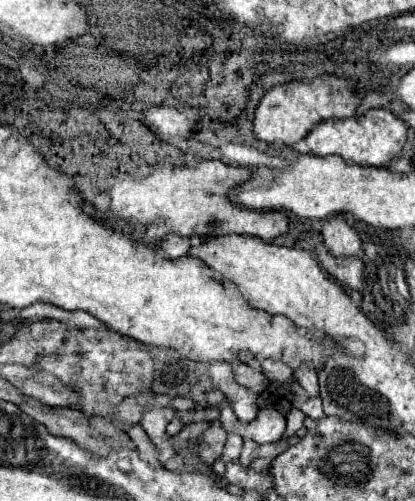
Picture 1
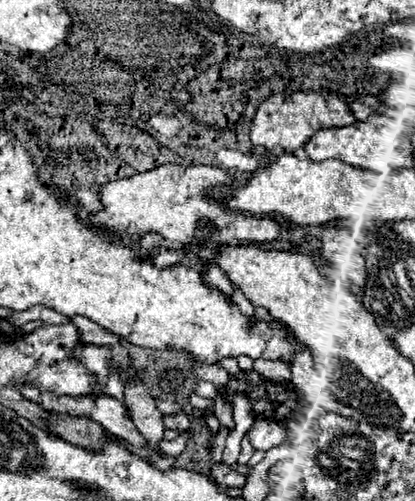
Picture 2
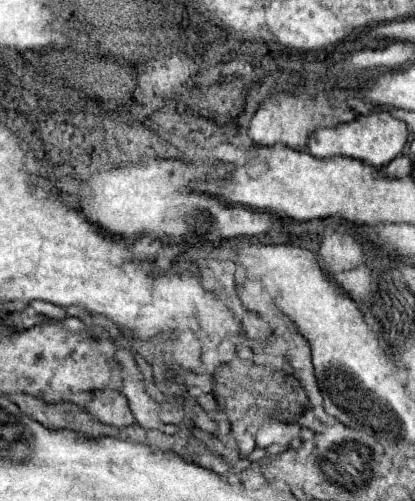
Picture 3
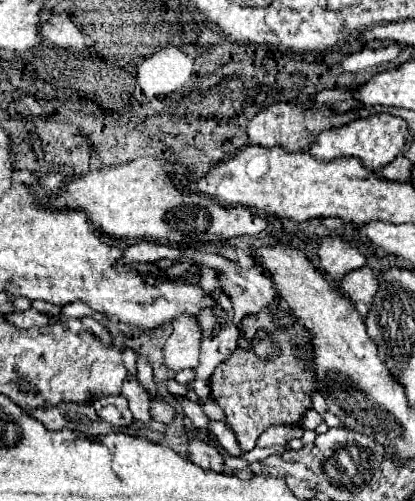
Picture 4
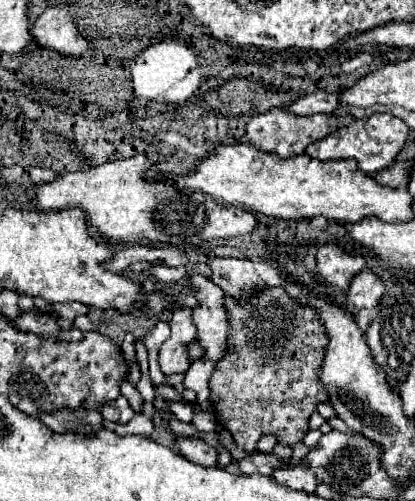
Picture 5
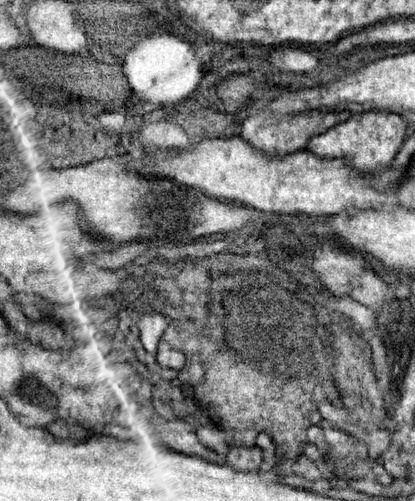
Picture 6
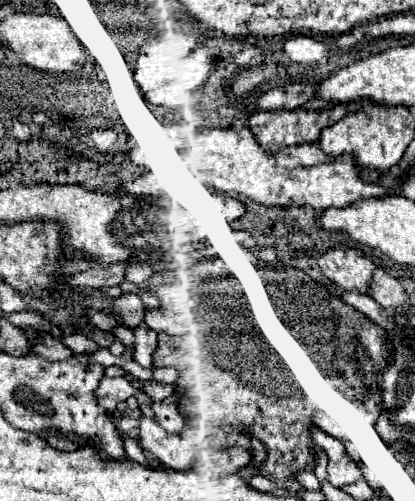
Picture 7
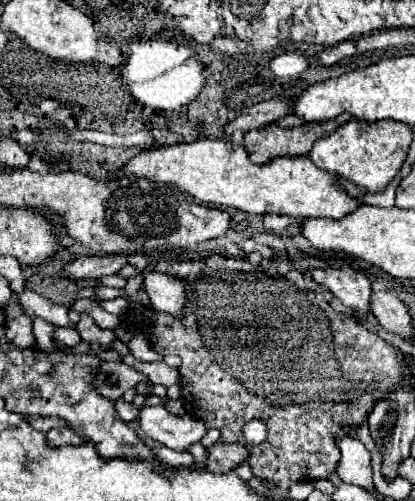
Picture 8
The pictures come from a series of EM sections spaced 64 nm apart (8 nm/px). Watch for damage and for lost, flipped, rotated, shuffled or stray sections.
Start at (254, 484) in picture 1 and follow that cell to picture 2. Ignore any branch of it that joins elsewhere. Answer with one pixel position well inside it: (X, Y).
(222, 474)

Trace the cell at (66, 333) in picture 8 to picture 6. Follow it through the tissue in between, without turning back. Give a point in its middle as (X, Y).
(49, 333)

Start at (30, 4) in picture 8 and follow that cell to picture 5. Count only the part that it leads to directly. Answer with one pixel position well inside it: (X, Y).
(54, 29)

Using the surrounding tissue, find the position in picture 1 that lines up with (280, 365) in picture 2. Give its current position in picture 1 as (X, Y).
(282, 359)

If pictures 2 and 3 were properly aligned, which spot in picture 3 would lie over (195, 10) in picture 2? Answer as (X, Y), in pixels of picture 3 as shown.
(197, 4)

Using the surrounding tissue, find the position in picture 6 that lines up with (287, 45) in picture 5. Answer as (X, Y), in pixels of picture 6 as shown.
(285, 41)

